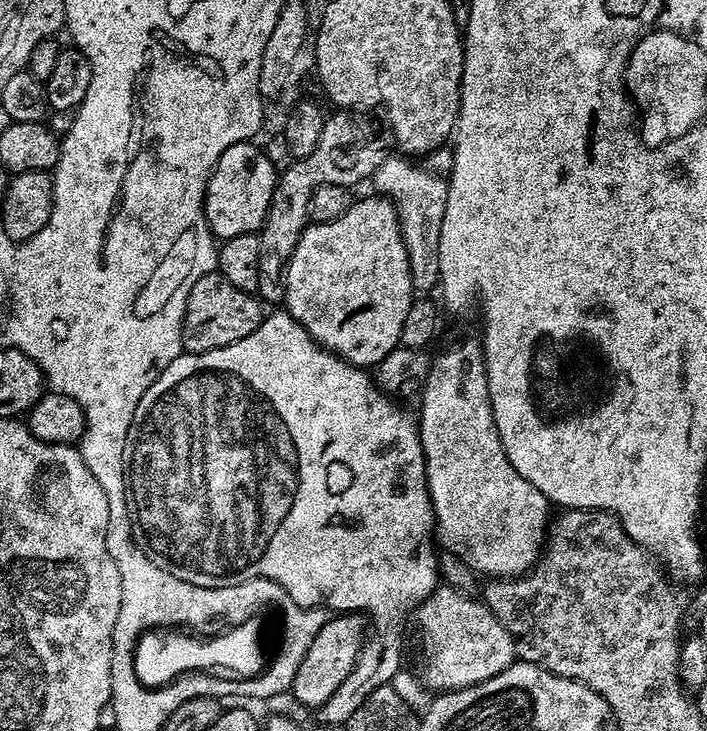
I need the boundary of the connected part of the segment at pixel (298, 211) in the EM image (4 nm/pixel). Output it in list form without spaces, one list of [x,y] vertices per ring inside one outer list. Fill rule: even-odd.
[[[336,110],[333,113],[333,116],[331,113],[324,121],[322,134],[318,137],[318,146],[310,150],[310,154],[293,159],[279,173],[270,210],[258,233],[260,273],[256,292],[265,305],[279,305],[284,299],[284,272],[288,268],[288,259],[294,254],[294,246],[298,246],[298,238],[302,238],[310,223],[308,211],[314,190],[318,190],[318,186],[323,184],[337,184],[351,189],[352,184],[360,184],[363,180],[365,183],[375,174],[376,168],[382,166],[386,157],[385,151],[367,144],[356,133],[356,124],[348,117],[351,115],[347,111]]]

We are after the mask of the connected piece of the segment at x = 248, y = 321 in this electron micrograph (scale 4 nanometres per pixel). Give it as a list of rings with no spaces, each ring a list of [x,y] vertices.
[[[218,270],[207,272],[205,276],[198,278],[198,282],[194,282],[194,290],[190,290],[190,298],[186,302],[183,351],[218,350],[254,334],[262,319],[260,308],[262,309],[261,301],[253,293],[238,290],[238,286],[234,286],[234,282],[230,282],[230,278],[226,278]]]

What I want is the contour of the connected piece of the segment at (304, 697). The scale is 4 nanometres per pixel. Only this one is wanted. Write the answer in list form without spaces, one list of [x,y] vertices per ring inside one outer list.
[[[336,614],[328,620],[307,641],[304,657],[294,678],[290,682],[290,693],[300,704],[305,704],[309,710],[315,710],[346,682],[346,674],[356,665],[356,656],[360,653],[360,646],[366,635],[366,620],[360,614]]]

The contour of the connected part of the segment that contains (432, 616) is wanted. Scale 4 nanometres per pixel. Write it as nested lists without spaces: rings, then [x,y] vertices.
[[[447,586],[437,587],[420,604],[414,617],[424,630],[422,640],[427,658],[424,680],[436,692],[474,685],[511,665],[516,655],[512,636],[483,601]]]

